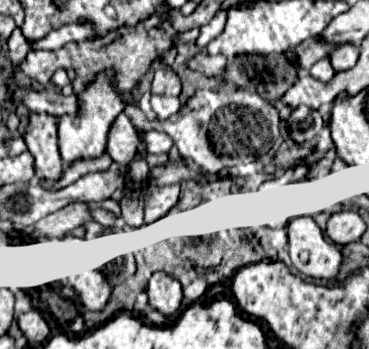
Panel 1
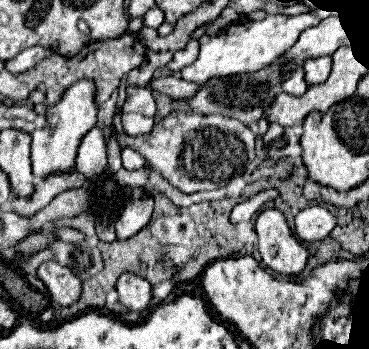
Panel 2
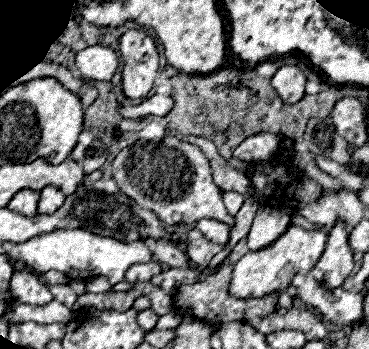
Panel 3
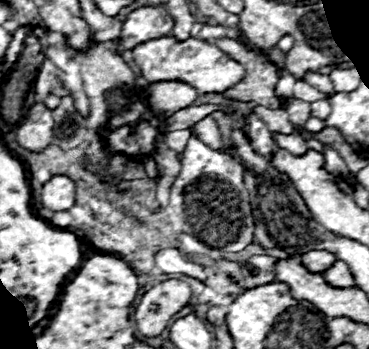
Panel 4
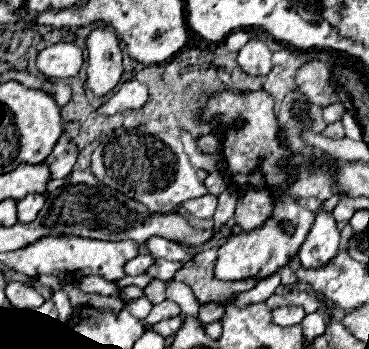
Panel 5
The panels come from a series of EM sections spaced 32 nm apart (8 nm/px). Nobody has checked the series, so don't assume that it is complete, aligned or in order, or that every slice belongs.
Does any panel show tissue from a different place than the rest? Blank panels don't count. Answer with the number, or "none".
none

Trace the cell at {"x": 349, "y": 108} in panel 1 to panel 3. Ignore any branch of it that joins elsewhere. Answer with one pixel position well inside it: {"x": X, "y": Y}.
{"x": 42, "y": 117}

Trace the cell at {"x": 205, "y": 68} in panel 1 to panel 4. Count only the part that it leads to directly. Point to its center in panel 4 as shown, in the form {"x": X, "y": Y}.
{"x": 260, "y": 139}

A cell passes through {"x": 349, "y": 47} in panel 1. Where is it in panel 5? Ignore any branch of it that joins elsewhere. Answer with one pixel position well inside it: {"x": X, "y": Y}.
{"x": 4, "y": 213}

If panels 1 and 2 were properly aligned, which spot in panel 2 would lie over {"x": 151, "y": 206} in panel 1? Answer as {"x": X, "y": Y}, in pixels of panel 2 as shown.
{"x": 126, "y": 222}

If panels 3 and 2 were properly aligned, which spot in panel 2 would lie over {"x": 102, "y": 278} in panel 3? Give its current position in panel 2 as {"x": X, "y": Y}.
{"x": 213, "y": 33}

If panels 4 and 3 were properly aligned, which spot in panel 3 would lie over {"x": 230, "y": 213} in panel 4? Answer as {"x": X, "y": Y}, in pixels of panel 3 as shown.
{"x": 147, "y": 182}

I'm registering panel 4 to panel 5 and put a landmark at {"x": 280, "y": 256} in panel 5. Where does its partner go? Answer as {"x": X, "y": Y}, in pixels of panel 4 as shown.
{"x": 188, "y": 41}

